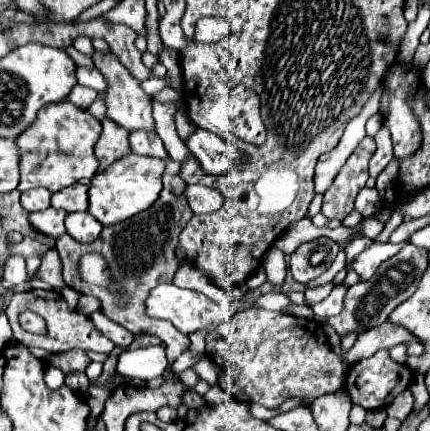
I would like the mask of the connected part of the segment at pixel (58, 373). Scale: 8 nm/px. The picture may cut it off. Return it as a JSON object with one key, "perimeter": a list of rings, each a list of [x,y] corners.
{"perimeter":[[[48,366],[46,368],[46,378],[44,380],[48,382],[50,388],[60,388],[64,384],[64,378],[66,376],[64,376],[64,372],[60,368],[56,368],[56,366]]]}

